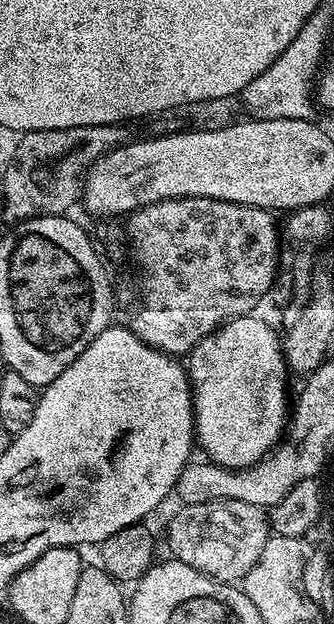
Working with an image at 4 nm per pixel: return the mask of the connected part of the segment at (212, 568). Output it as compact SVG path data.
M213 500L212 503L183 505L179 509L167 529L172 556L216 581L237 583L247 577L254 563L260 559L265 543L271 536L270 518L266 508L241 500Z

